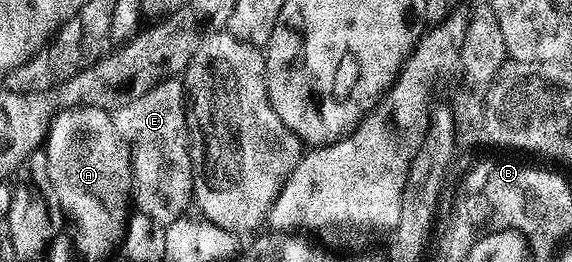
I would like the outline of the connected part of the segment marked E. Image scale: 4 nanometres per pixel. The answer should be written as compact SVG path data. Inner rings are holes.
M183 79L158 82L142 98L126 102L112 112L118 134L128 144L132 155L132 195L135 211L154 218L162 225L173 224L193 207L194 174L188 145L188 102Z

